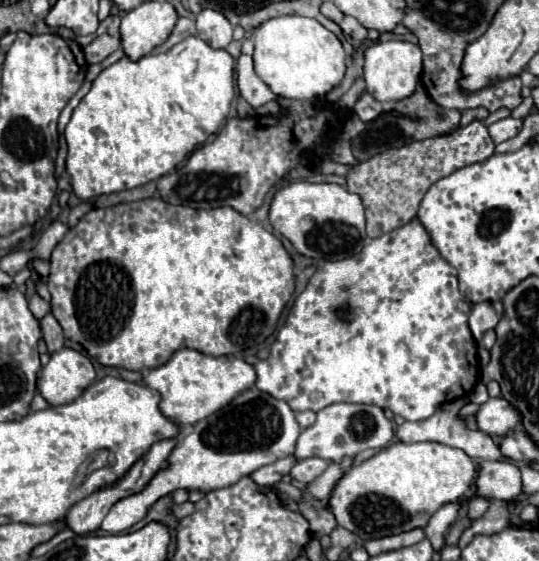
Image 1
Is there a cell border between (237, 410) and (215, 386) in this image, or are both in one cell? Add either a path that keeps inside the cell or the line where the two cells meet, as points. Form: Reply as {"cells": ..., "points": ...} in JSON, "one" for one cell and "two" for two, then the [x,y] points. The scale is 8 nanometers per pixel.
{"cells":"two","points":[[189,427],[199,422],[199,420],[204,420],[217,413],[221,408],[230,404],[230,401],[233,401],[235,396],[254,387]]}

